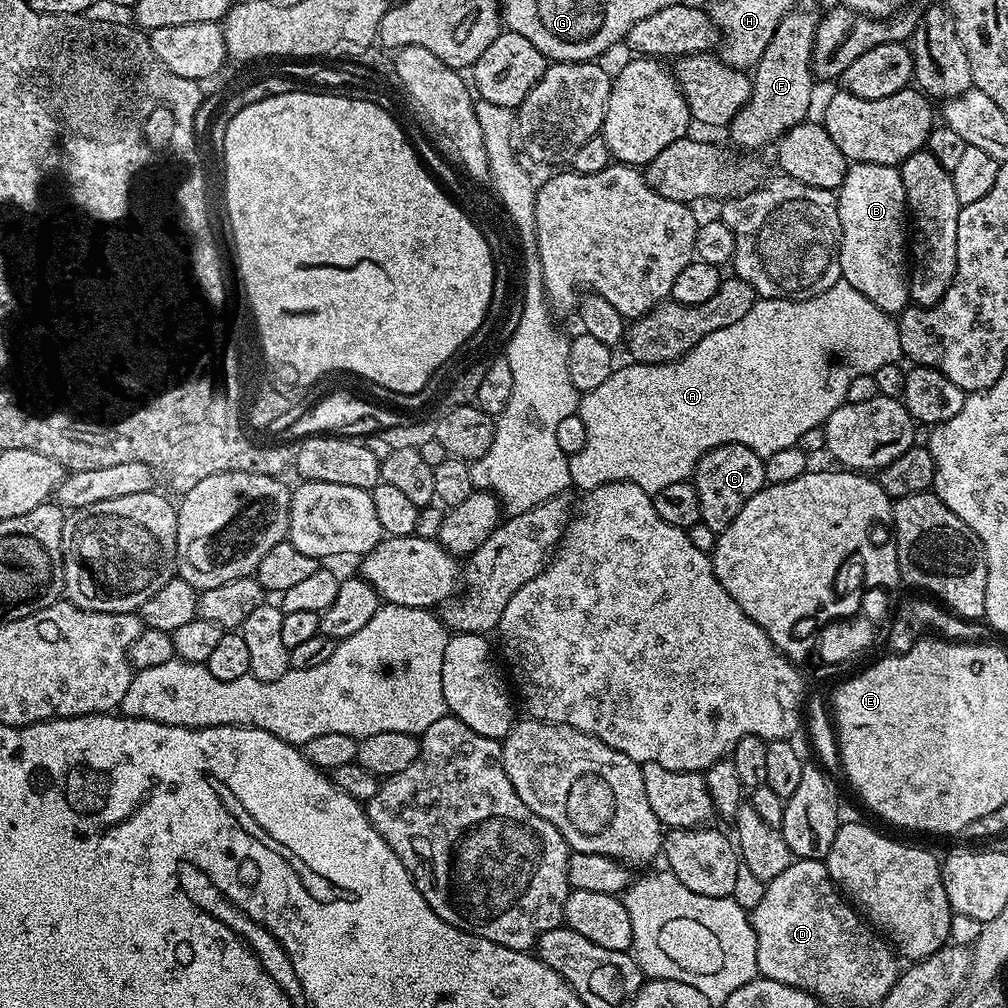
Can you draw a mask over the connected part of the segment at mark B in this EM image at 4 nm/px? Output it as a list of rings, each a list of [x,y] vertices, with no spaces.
[[[849,163],[848,173],[836,192],[836,209],[838,210],[838,222],[840,223],[840,275],[858,294],[866,294],[878,310],[889,314],[899,314],[909,307],[910,297],[908,294],[908,278],[910,275],[910,256],[906,251],[906,190],[902,186],[899,167],[890,164],[858,164]]]

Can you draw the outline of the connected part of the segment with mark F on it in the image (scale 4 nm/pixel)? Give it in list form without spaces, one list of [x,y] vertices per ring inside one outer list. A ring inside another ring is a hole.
[[[807,6],[796,8],[790,14],[786,14],[782,22],[778,22],[778,30],[774,30],[770,46],[762,50],[762,58],[751,73],[750,98],[726,128],[726,133],[728,132],[729,138],[737,144],[737,149],[756,150],[752,148],[760,148],[771,140],[772,143],[779,141],[785,132],[809,119],[808,111],[812,108],[812,84],[814,85],[812,51],[817,23],[817,13],[812,13]]]

